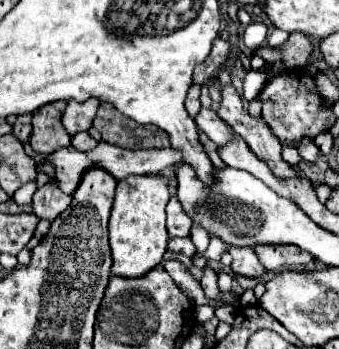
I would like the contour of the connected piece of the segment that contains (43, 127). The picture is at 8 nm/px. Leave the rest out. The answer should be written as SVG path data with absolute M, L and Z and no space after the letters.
M53 102L33 112L33 132L29 144L35 152L47 156L71 144L71 136L61 124L61 114L65 106L67 102Z

